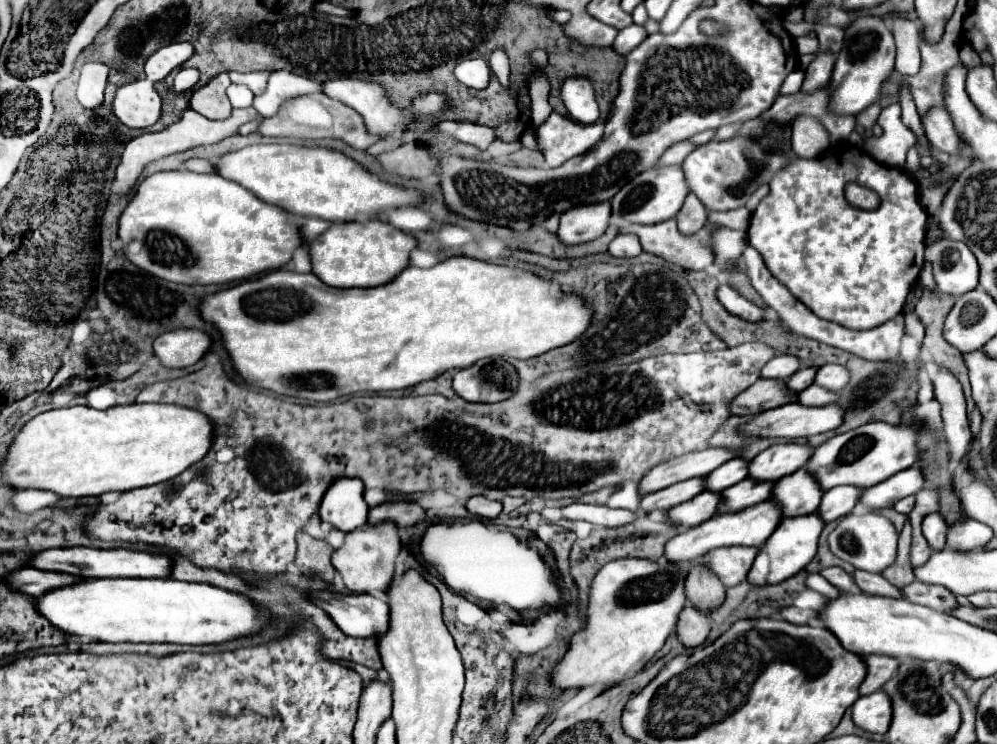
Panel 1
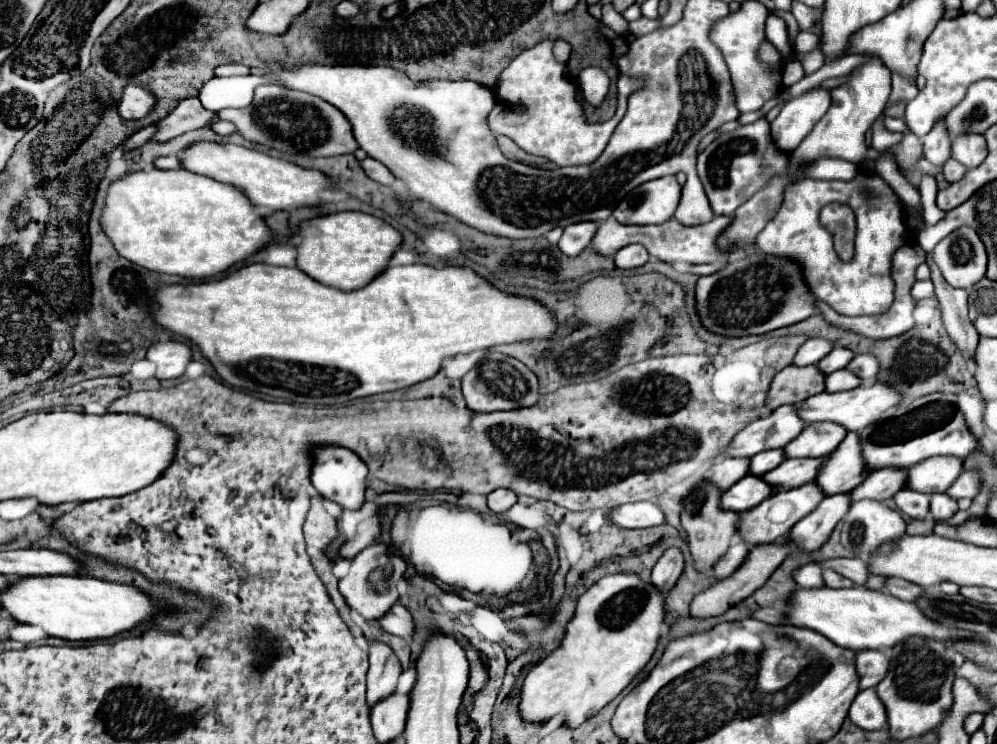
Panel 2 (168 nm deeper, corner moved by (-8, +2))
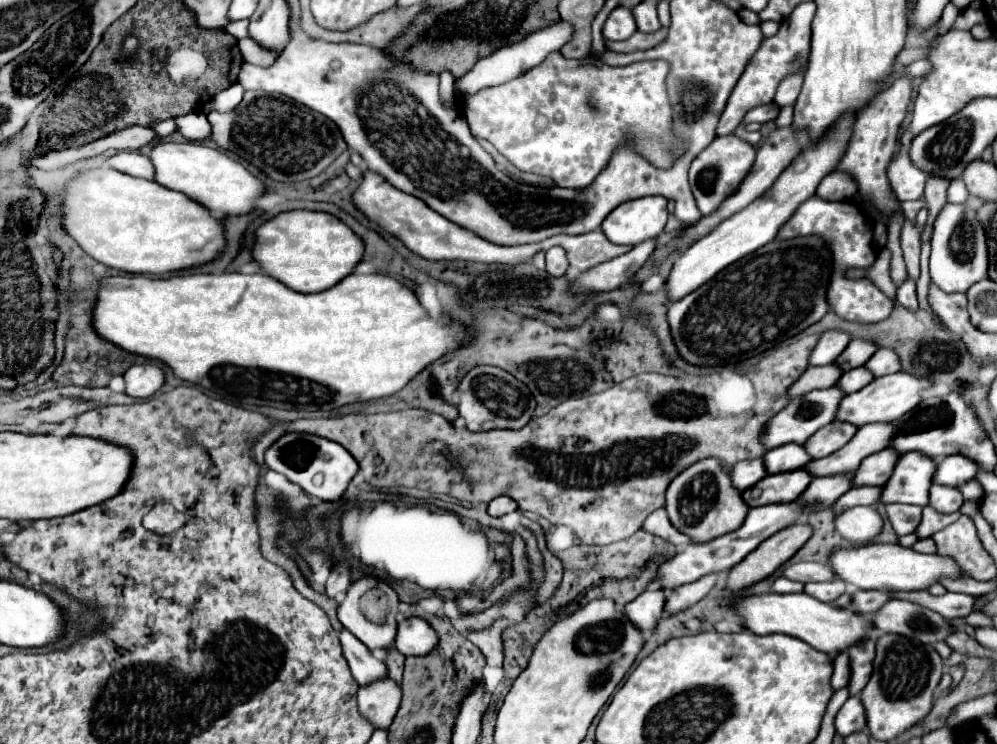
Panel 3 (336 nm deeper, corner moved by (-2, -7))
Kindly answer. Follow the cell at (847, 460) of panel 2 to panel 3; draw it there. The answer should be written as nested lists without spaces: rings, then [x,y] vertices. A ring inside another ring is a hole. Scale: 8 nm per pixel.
[[[892,448],[880,450],[866,460],[862,460],[860,468],[854,472],[854,486],[862,484],[874,484],[874,486],[884,486],[888,482],[888,476],[892,474],[892,468],[896,466],[896,452]]]

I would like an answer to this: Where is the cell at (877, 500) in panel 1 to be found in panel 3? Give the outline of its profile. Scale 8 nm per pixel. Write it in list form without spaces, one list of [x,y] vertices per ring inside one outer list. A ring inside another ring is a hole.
[[[952,454],[952,456],[946,456],[938,464],[934,482],[958,488],[958,486],[964,486],[968,480],[972,480],[978,470],[980,470],[980,466],[974,460],[960,456],[960,454]]]

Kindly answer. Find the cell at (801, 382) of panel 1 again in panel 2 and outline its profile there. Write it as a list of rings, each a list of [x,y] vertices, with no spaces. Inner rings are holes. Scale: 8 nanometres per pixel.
[[[838,347],[838,351],[830,351],[830,355],[826,355],[820,363],[818,363],[818,369],[822,371],[822,375],[830,375],[838,369],[844,369],[850,359],[854,357],[854,353],[850,349],[844,349],[844,347]]]

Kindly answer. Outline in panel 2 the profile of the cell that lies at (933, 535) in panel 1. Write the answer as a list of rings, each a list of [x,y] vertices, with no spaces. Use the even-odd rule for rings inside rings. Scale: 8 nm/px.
[[[944,493],[932,495],[932,499],[930,499],[930,513],[932,513],[932,519],[934,519],[934,521],[946,521],[946,519],[950,519],[956,511],[958,511],[958,505],[956,505],[954,499],[950,499],[950,497],[944,495]]]

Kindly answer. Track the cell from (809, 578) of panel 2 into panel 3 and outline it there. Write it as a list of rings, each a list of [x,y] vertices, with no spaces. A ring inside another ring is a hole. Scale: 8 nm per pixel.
[[[784,576],[776,578],[772,584],[772,592],[778,592],[778,594],[790,594],[790,592],[802,592],[802,590],[804,590],[804,584],[788,580]]]

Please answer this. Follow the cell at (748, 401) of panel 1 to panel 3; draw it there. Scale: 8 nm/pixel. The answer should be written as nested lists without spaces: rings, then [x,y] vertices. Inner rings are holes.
[[[828,364],[828,366],[810,366],[800,380],[796,380],[792,384],[792,388],[788,390],[788,396],[804,396],[814,388],[830,388],[836,384],[836,380],[840,380],[842,370],[838,368],[838,364]]]

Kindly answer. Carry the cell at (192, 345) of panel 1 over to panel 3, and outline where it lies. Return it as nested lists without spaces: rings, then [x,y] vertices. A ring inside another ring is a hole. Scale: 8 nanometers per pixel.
[[[136,364],[124,372],[126,394],[132,398],[150,398],[164,384],[164,374],[156,364]]]

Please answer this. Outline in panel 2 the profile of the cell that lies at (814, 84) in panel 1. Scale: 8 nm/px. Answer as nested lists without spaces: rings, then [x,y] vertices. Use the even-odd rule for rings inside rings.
[[[812,87],[790,99],[770,123],[772,137],[782,151],[794,151],[830,107],[830,89]]]

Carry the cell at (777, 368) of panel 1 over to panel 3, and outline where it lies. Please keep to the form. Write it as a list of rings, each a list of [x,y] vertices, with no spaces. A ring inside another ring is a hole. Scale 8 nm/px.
[[[828,330],[822,334],[820,342],[816,344],[810,364],[812,366],[824,366],[824,364],[832,364],[848,346],[848,342],[852,340],[852,336],[848,336],[848,332],[840,332],[840,330]]]

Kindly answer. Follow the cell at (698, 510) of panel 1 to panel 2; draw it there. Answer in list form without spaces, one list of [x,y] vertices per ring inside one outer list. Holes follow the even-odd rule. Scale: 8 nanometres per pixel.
[[[746,475],[742,477],[738,483],[734,483],[734,487],[726,489],[720,495],[720,507],[726,511],[736,511],[742,513],[746,509],[756,507],[762,499],[766,499],[768,495],[772,495],[776,489],[770,487],[768,483],[764,483],[760,477],[754,475]]]

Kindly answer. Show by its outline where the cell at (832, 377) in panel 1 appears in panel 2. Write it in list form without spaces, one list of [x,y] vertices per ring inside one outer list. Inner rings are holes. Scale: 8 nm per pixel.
[[[856,355],[848,365],[846,371],[858,375],[860,379],[870,379],[878,373],[878,361],[872,355]]]

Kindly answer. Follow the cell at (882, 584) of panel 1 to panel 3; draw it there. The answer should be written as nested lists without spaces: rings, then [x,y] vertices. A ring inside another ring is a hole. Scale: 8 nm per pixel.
[[[800,562],[800,564],[788,566],[788,568],[784,570],[784,576],[786,576],[788,580],[808,584],[808,582],[826,582],[826,580],[832,580],[832,578],[834,578],[834,572],[832,572],[832,568],[828,568],[826,564]]]

